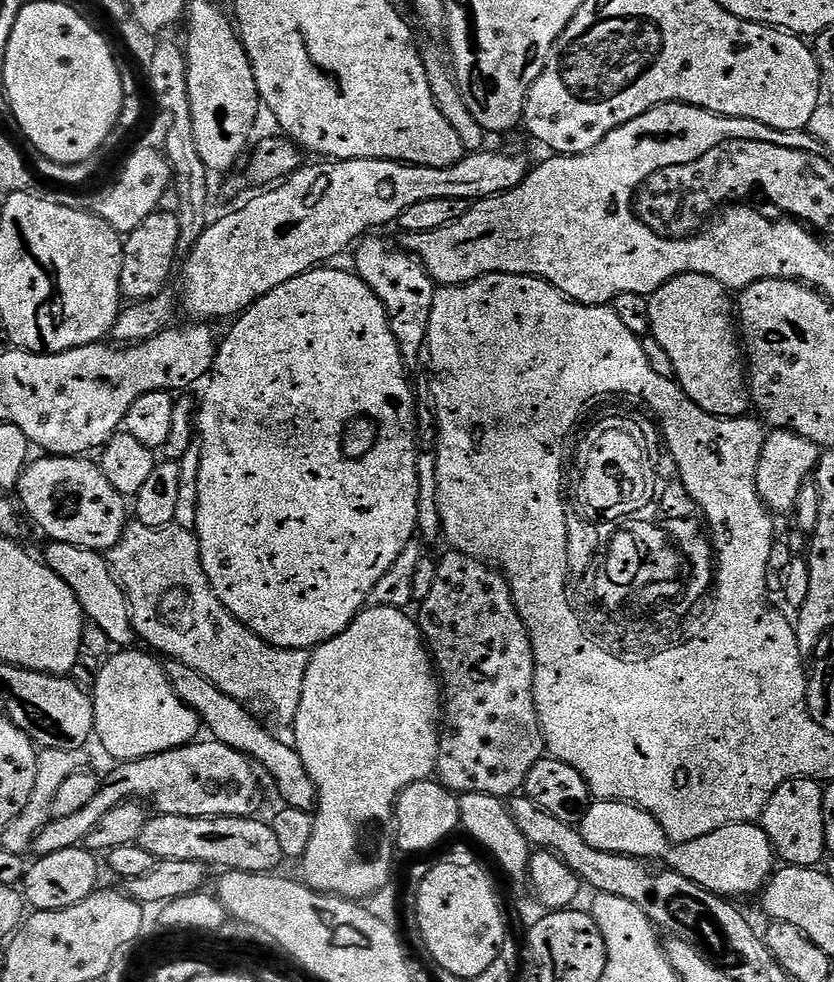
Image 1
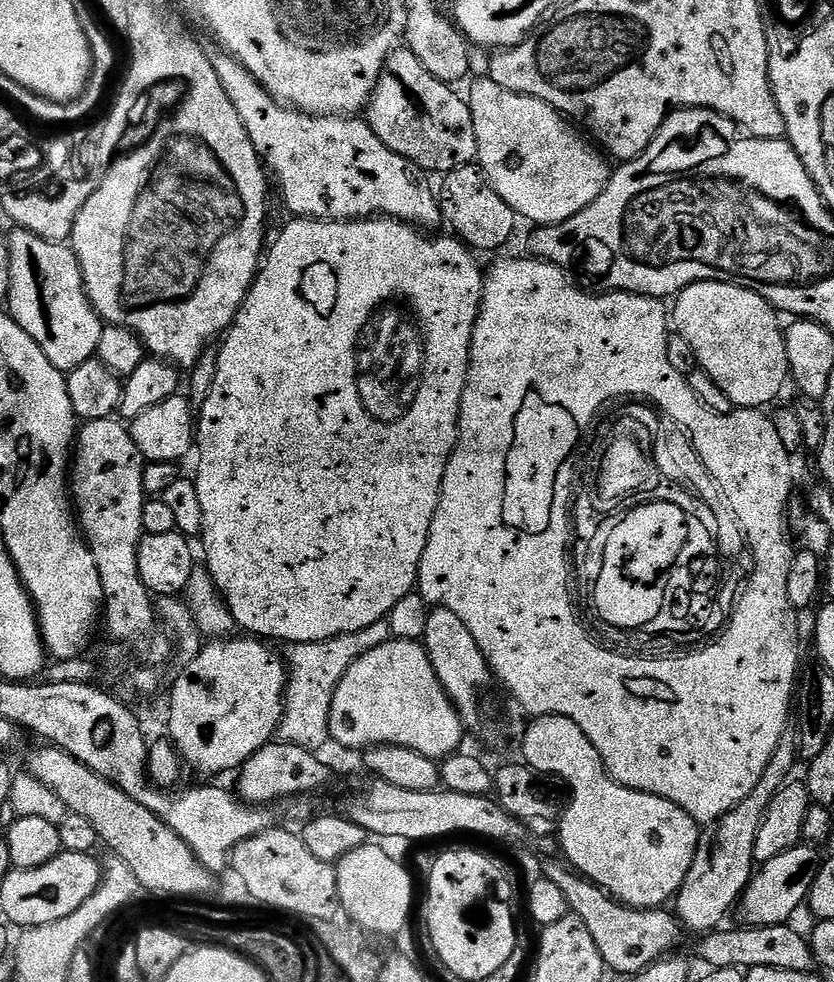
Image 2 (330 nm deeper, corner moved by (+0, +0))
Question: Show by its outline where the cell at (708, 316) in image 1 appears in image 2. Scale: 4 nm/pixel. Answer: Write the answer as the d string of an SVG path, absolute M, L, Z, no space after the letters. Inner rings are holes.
M701 280L689 288L683 288L675 297L673 308L670 308L670 320L674 325L675 335L686 338L694 350L697 365L718 386L722 386L722 394L730 398L736 408L764 408L772 400L780 396L780 391L790 380L788 359L786 358L785 329L780 328L781 317L777 309L772 307L762 294L754 294L754 290L743 288L737 284L723 284L720 280Z

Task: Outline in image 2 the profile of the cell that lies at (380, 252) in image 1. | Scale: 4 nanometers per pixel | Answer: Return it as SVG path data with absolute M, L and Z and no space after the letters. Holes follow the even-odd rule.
M218 54L212 56L212 65L214 74L218 74L218 82L222 82L222 90L226 90L226 98L230 98L230 106L238 110L242 118L242 126L246 126L246 134L250 134L250 142L254 142L257 150L262 150L262 160L272 172L276 172L276 180L280 183L280 196L284 199L286 207L292 211L291 215L305 220L366 220L369 218L387 218L389 220L400 220L403 224L413 225L421 230L436 230L441 227L442 217L440 214L440 201L438 199L437 189L432 189L429 173L420 168L414 162L402 158L402 154L394 154L382 138L374 134L372 127L360 118L345 118L342 116L311 116L309 112L299 111L289 105L281 104L269 92L257 82L250 70L242 66L233 56L227 54Z

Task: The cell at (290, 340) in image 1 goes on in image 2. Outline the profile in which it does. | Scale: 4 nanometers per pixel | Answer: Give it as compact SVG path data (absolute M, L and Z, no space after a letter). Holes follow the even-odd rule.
M292 218L292 219L289 219L289 221L290 221L290 222L289 222L289 224L288 224L288 225L286 225L286 226L285 226L285 228L284 228L284 229L282 229L282 230L281 230L281 232L280 232L280 233L278 233L278 234L277 234L277 236L276 236L276 241L274 241L274 242L273 242L273 244L272 244L272 241L271 241L271 244L270 244L270 247L269 247L269 248L268 248L268 249L267 249L267 252L266 252L266 255L265 255L265 256L264 256L264 257L263 257L263 260L262 260L262 263L261 263L261 265L260 265L260 267L259 267L259 269L258 269L258 271L257 271L257 274L256 274L256 278L255 278L255 280L253 280L253 282L252 282L252 288L251 288L251 289L250 289L250 290L249 290L249 291L248 291L248 297L247 297L247 298L245 298L245 300L244 300L244 305L242 305L242 306L241 306L241 307L240 307L240 309L239 309L239 310L238 310L238 314L237 314L237 315L236 315L236 320L235 320L235 321L234 321L234 322L233 322L233 323L232 323L232 326L231 326L231 328L229 328L229 329L228 329L228 331L227 331L227 333L226 333L226 335L225 335L225 336L224 336L224 337L223 337L223 340L222 340L222 343L224 343L224 345L222 345L222 346L221 346L221 347L220 347L220 346L219 346L219 348L218 348L218 351L217 351L217 353L216 353L216 356L217 356L217 374L216 374L216 375L214 375L214 382L213 382L213 386L212 386L212 387L210 387L210 392L209 392L209 396L208 396L208 397L207 397L207 398L205 398L205 400L204 400L204 402L203 402L203 404L201 404L201 405L199 405L199 408L198 408L198 423L197 423L197 424L196 424L196 425L195 425L195 428L194 428L194 440L195 440L195 443L196 443L196 444L197 444L197 445L198 445L198 452L199 452L199 448L200 448L200 465L198 465L198 466L197 466L197 468L196 468L196 473L194 473L194 479L195 479L195 482L196 482L196 489L197 489L197 490L198 490L198 502L202 502L202 541L203 541L203 540L204 540L204 560L205 560L205 561L204 561L204 560L203 560L203 563L204 563L204 564L205 564L205 565L206 565L206 567L207 567L207 570L208 570L208 572L209 572L209 574L210 574L210 575L212 575L212 580L213 580L213 581L214 581L214 582L215 582L215 583L216 583L216 590L217 590L217 592L219 592L219 593L220 593L220 595L221 595L221 597L222 597L222 599L223 599L223 601L224 601L224 603L225 603L225 604L227 604L227 605L228 605L228 608L229 608L229 609L230 609L230 610L231 610L231 612L232 612L232 617L234 617L234 619L235 619L235 620L236 620L236 623L237 623L237 625L239 625L239 627L240 627L240 628L241 628L241 629L243 629L243 628L245 628L245 630L246 630L246 631L248 631L248 632L245 632L245 633L248 633L248 634L251 634L251 635L252 635L252 636L253 636L253 637L256 637L256 638L267 638L267 639L268 639L268 640L269 640L269 641L272 641L272 642L277 642L277 641L276 641L276 640L285 640L285 642L286 642L286 643L285 643L285 645L288 645L288 646L291 646L291 645L294 645L294 644L309 644L309 643L310 643L310 642L326 642L326 641L327 641L327 640L329 640L329 639L330 639L330 638L334 638L334 637L335 637L335 636L341 636L341 635L342 635L342 634L354 634L354 633L355 633L355 632L357 632L357 631L358 631L358 630L366 630L366 626L374 626L374 622L378 622L378 621L379 621L379 620L387 620L387 618L388 618L388 615L389 615L389 614L390 614L390 610L394 610L394 606L398 606L398 602L402 602L402 598L406 598L406 597L407 597L407 596L408 596L408 595L410 595L410 593L411 593L411 592L412 592L412 591L414 591L414 589L415 589L415 588L416 588L416 587L417 587L417 584L418 584L418 581L419 581L419 579L420 579L420 563L421 563L421 562L422 562L422 554L423 554L423 553L424 553L424 551L425 551L425 550L426 550L426 542L427 542L427 541L428 541L428 535L429 535L429 534L430 534L430 526L431 526L431 525L432 525L432 519L433 519L433 518L434 518L434 514L435 514L435 513L436 513L436 511L437 511L437 510L438 510L438 502L439 502L439 501L440 501L440 491L441 491L441 490L442 490L442 482L443 482L443 481L444 481L444 475L445 475L445 474L446 474L446 466L447 466L447 465L448 465L448 459L449 459L449 458L450 458L450 454L451 454L451 453L452 453L452 452L453 452L453 451L454 451L454 450L455 450L455 448L456 448L456 440L457 440L457 439L458 439L458 437L459 437L459 436L460 436L460 403L461 403L461 402L462 402L462 394L463 394L463 393L464 393L464 387L465 387L465 386L466 386L466 378L467 378L467 377L468 377L468 359L469 359L469 358L470 358L470 350L471 350L471 349L472 349L472 335L473 335L473 334L474 334L474 326L475 326L475 325L476 325L476 319L477 319L477 318L478 318L478 314L479 314L479 313L480 313L480 303L481 303L481 302L482 302L482 294L483 294L483 293L484 293L484 278L485 278L485 273L484 273L484 272L483 272L483 271L482 271L482 268L481 268L481 272L480 272L480 264L479 264L479 262L478 262L478 261L476 261L476 260L475 260L475 258L476 258L476 259L477 259L477 257L476 257L476 256L475 256L475 255L474 255L474 252L473 252L473 249L471 249L471 248L469 248L469 247L468 247L468 245L467 245L467 244L465 244L465 243L464 243L464 241L463 241L463 240L461 240L461 239L459 239L459 238L457 238L457 237L456 237L456 236L455 236L455 235L452 235L452 234L447 234L447 235L448 235L448 236L436 236L436 235L440 235L440 234L425 234L425 233L424 233L424 232L423 232L423 231L421 231L421 229L419 229L419 228L417 228L417 227L415 227L415 226L413 226L413 225L410 225L410 224L403 224L403 223L402 223L402 222L401 222L401 221L400 221L400 220L389 220L389 219L387 219L387 218L369 218L369 219L366 219L366 220L305 220L305 219L303 219L303 218ZM399 296L401 296L401 298L402 298L402 299L404 299L404 300L408 300L408 304L409 304L409 306L410 306L410 307L412 307L412 312L413 312L413 314L414 314L414 315L416 315L416 320L417 320L417 322L418 322L418 323L420 323L420 328L421 328L421 330L422 330L422 331L424 331L424 348L423 348L423 346L422 346L422 345L420 345L420 332L419 332L419 330L418 330L418 329L416 329L416 328L415 328L415 326L414 326L414 325L412 325L412 324L411 324L411 322L410 322L410 321L408 321L408 320L407 320L407 318L406 318L406 317L404 317L404 316L403 316L403 314L402 314L402 313L400 313L400 312L399 312L399 310L398 310L398 309L396 309L396 308L384 308L384 309L382 309L382 310L381 310L381 312L380 312L380 313L378 313L378 314L377 314L377 316L376 316L376 317L374 317L374 318L373 318L373 320L372 320L372 321L370 321L370 322L369 322L369 324L368 324L368 319L370 319L370 318L371 318L371 316L372 316L372 311L374 311L374 310L375 310L375 308L376 308L376 307L378 307L378 306L379 306L379 304L384 304L384 303L386 303L386 302L387 302L387 300L396 300L396 299L398 299L398 298L399 298ZM359 340L360 340L360 381L358 381L358 382L357 382L357 384L356 384L356 343L358 343L358 342L359 342ZM352 396L356 396L356 400L360 400L360 412L364 412L364 416L368 416L368 420L372 420L372 422L370 422L370 424L356 424L356 416L352 416L352 414L354 414L354 412L356 412L356 400L354 400L354 398L352 398Z

